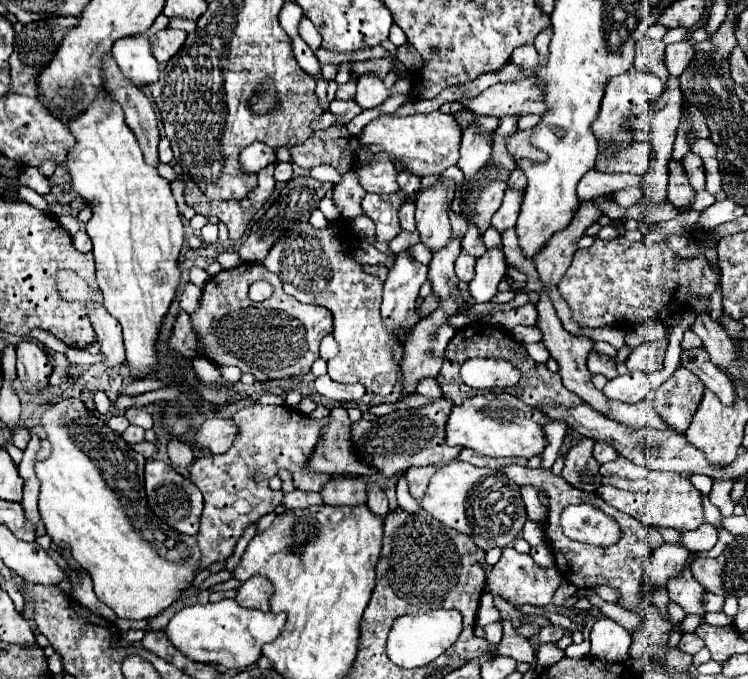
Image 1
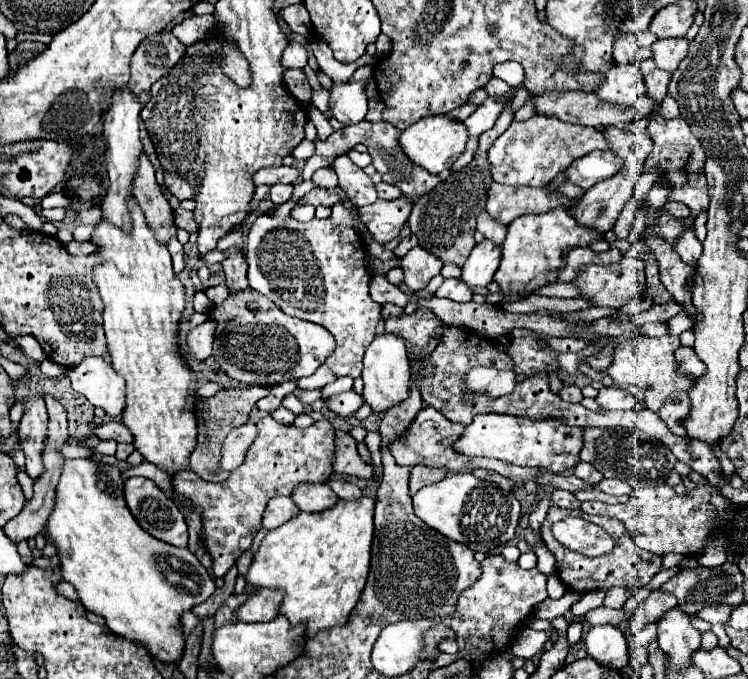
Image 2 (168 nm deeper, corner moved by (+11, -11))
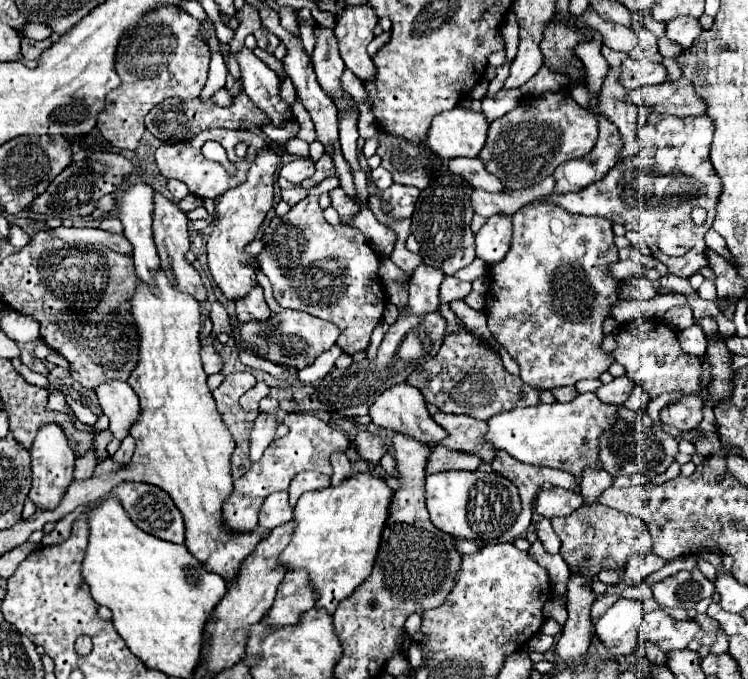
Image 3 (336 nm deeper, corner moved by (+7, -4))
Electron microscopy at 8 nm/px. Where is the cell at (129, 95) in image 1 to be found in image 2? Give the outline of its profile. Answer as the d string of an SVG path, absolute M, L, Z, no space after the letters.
M141 155L139 171L135 175L135 185L133 185L133 195L139 207L143 209L145 219L155 233L155 239L167 245L177 235L177 227L173 221L173 209L155 181L155 169L149 163L147 155Z

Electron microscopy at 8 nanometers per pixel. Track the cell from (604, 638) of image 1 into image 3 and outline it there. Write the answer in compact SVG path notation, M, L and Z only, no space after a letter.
M619 598L595 622L595 634L611 654L629 656L637 648L637 632L641 628L643 612L641 602Z

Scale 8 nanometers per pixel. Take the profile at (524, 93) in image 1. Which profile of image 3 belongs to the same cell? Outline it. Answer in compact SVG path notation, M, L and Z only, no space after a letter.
M663 82L655 86L643 86L627 92L625 102L635 104L637 108L647 106L651 112L665 112L675 116L697 116L705 112L703 100L695 94L691 82Z

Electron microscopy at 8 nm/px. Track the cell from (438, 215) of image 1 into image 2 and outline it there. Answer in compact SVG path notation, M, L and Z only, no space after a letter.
M415 247L401 259L401 269L405 271L405 285L411 291L421 291L429 285L429 281L439 275L443 263L433 259L425 249Z

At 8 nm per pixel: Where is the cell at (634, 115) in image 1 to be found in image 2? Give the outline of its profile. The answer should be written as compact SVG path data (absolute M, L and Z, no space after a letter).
M615 63L607 73L605 83L597 91L599 99L619 107L631 107L635 99L643 93L647 93L645 79L641 75L641 69L635 63L629 65Z

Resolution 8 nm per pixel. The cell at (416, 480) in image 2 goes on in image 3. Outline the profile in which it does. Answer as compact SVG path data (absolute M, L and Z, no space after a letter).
M445 446L433 448L429 460L427 460L427 474L437 474L445 470L477 470L481 466L481 460L473 454L463 454L449 450Z

